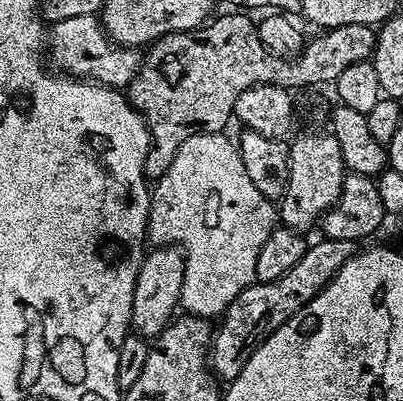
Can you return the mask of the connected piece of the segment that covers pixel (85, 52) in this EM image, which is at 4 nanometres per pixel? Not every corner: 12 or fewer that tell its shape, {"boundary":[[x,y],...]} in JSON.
{"boundary":[[96,16],[49,28],[60,73],[126,89],[136,49],[116,44]]}

